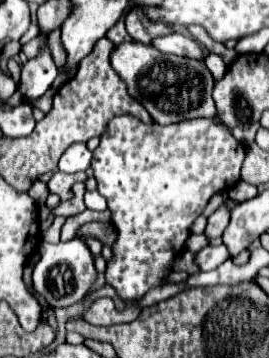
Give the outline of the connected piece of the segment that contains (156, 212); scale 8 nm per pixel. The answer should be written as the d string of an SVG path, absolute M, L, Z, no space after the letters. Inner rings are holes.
M123 114L115 116L111 124L107 124L99 146L93 150L91 168L97 180L97 192L107 200L113 226L117 230L117 242L113 244L115 256L107 264L105 278L123 300L141 298L149 288L163 284L163 276L169 274L175 254L183 250L185 240L189 238L189 228L209 198L221 190L231 190L241 180L245 152L245 146L231 134L231 128L215 122L213 118L193 118L179 124L159 126L155 122L145 124Z

